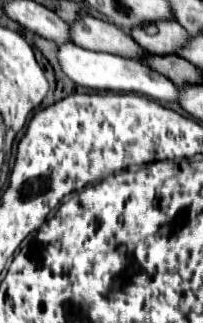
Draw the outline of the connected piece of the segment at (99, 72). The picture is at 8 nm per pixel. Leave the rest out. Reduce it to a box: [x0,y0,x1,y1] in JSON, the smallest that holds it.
[57,43,179,103]

